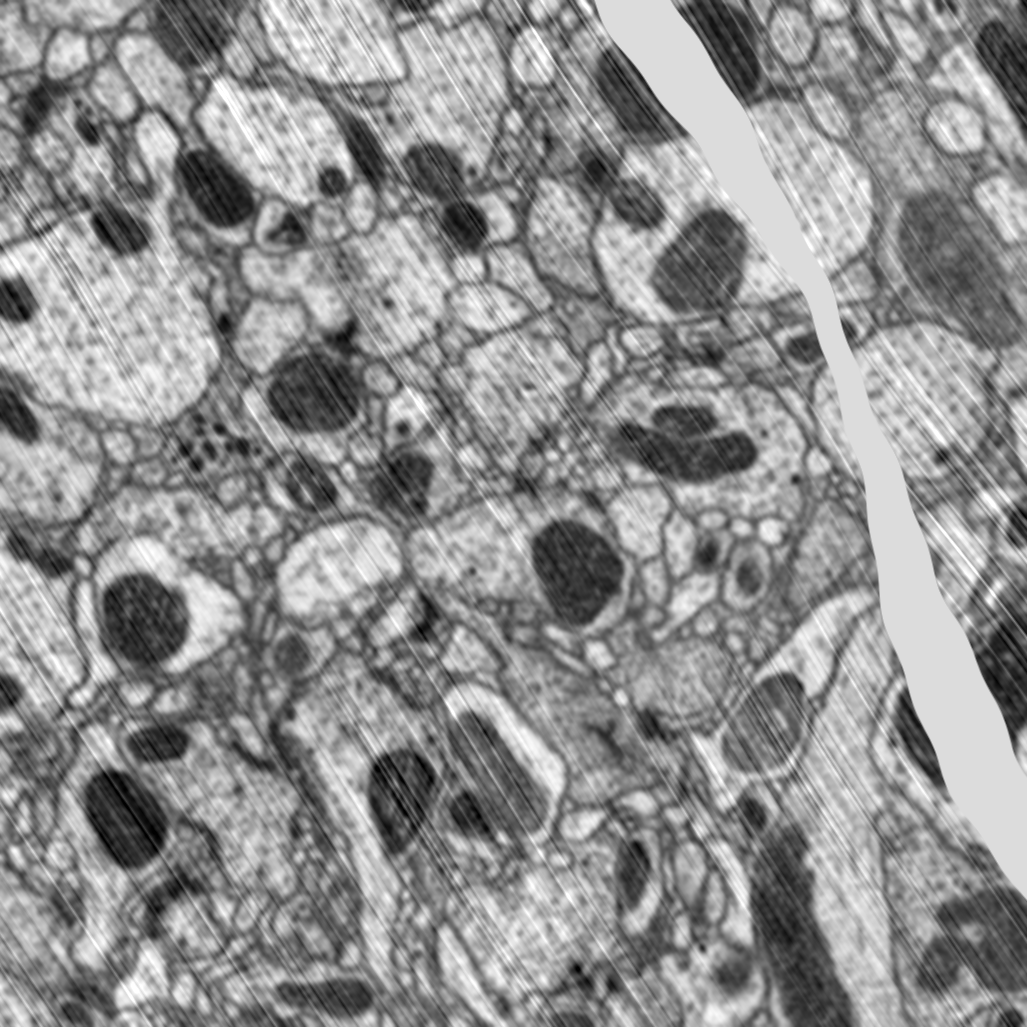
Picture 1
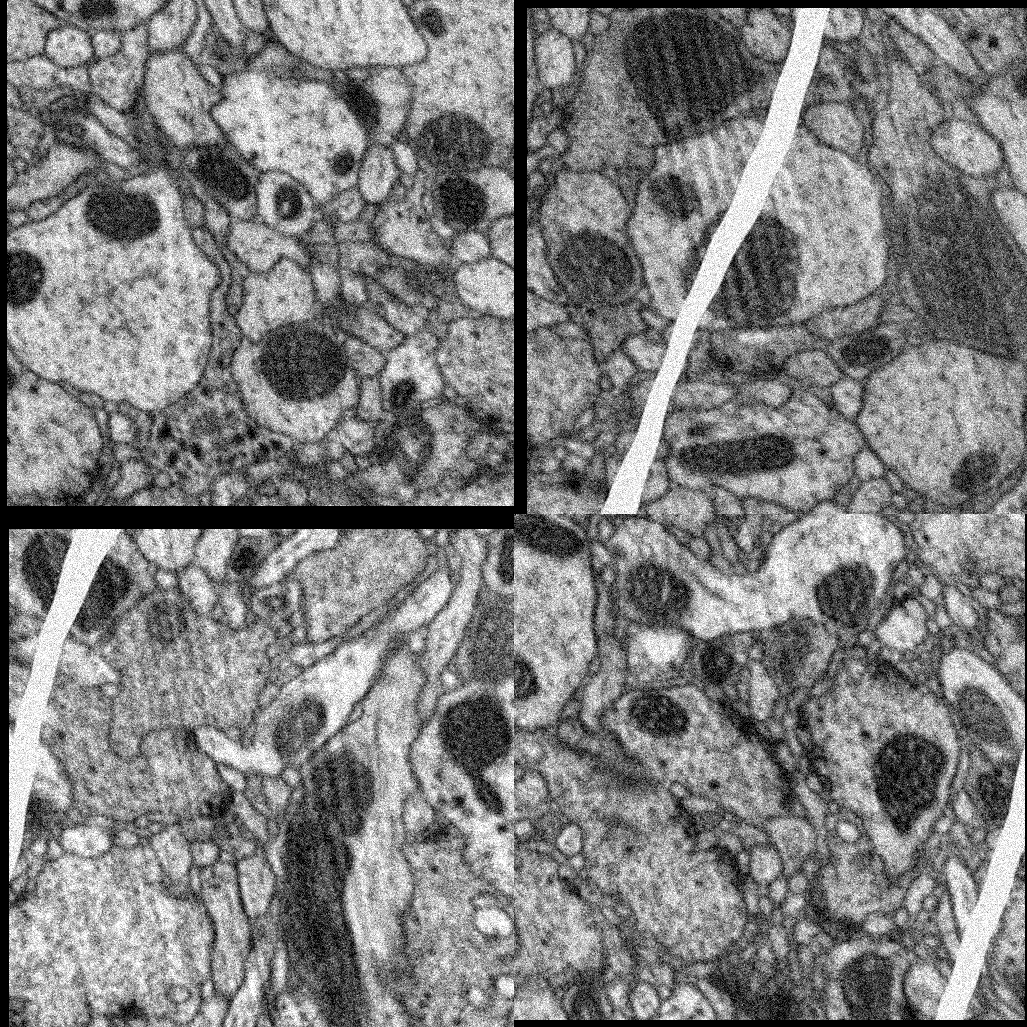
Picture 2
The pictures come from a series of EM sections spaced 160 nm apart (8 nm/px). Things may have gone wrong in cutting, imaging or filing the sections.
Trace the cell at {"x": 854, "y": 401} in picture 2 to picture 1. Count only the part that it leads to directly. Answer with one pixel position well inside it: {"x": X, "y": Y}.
{"x": 799, "y": 405}

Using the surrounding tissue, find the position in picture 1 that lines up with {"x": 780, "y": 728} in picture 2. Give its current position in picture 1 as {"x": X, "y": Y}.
{"x": 266, "y": 753}

